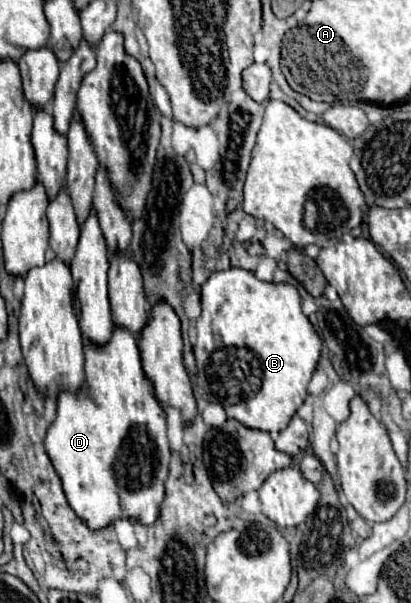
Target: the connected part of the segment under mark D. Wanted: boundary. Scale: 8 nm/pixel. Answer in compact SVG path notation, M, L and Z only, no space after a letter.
M114 327L112 339L106 345L84 345L84 355L86 383L78 395L64 393L58 397L56 421L50 425L46 435L46 451L52 467L62 481L68 505L92 531L100 531L118 519L134 519L142 525L154 525L164 501L170 449L166 437L166 415L152 393L152 383L142 371L136 337L126 329Z

